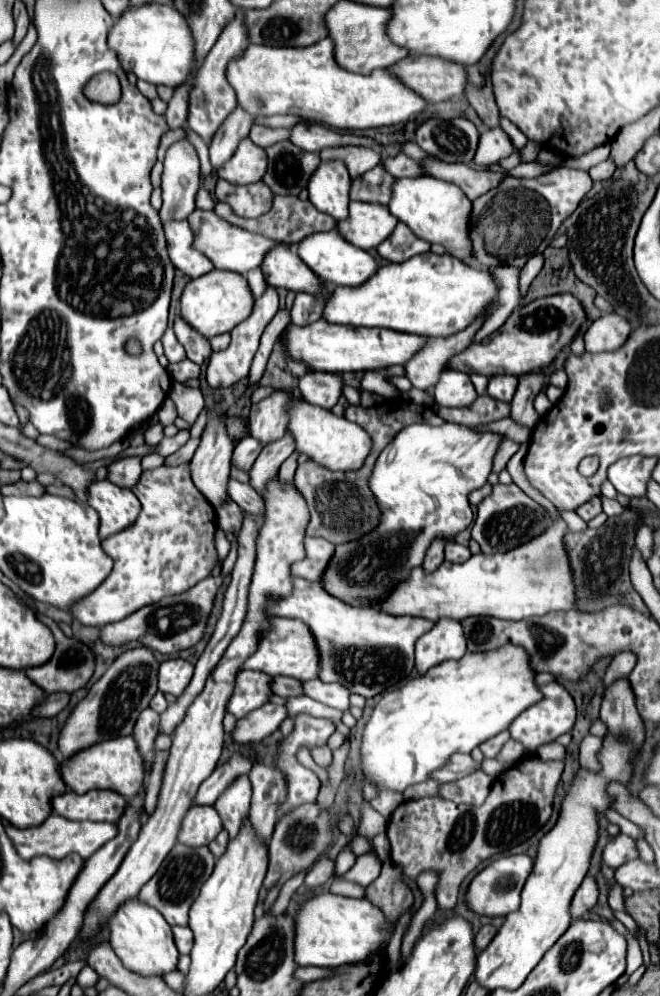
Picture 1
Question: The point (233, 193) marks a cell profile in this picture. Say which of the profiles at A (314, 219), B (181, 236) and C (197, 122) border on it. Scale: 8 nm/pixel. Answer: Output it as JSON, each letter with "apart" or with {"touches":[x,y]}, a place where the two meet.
{"A":{"touches":[246,217]},"B":"apart","C":"apart"}

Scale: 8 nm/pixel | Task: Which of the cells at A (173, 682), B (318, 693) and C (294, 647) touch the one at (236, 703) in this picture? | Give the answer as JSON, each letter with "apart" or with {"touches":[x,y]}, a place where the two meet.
{"A":"apart","B":"apart","C":{"touches":[259,671]}}

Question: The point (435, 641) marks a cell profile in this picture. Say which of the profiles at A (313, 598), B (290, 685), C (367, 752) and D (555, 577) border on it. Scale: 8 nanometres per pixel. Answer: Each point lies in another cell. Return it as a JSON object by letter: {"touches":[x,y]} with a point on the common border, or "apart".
{"A":{"touches":[415,644]},"B":"apart","C":{"touches":[442,662]},"D":{"touches":[448,617]}}

